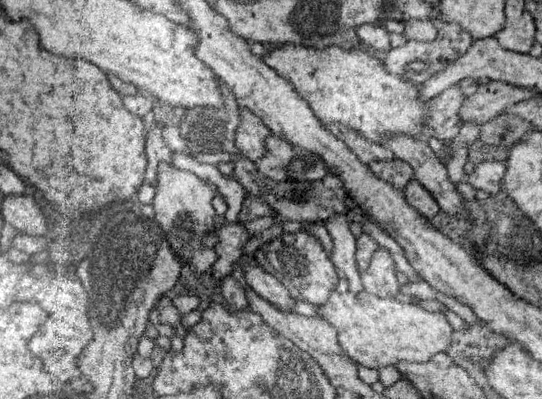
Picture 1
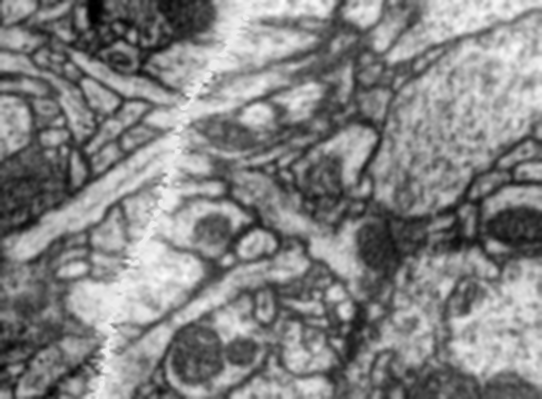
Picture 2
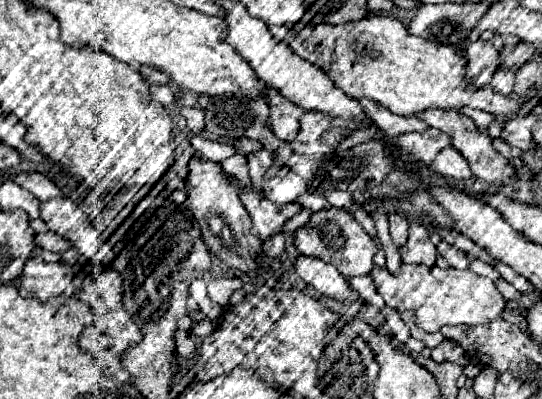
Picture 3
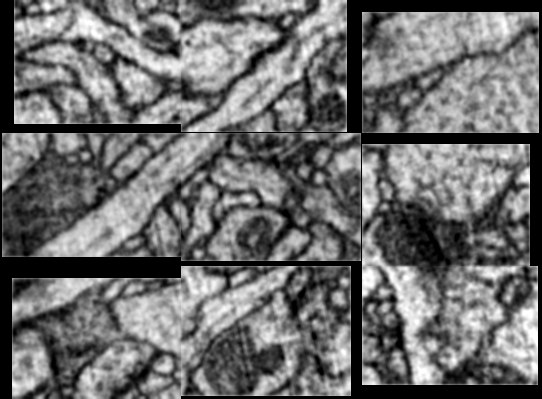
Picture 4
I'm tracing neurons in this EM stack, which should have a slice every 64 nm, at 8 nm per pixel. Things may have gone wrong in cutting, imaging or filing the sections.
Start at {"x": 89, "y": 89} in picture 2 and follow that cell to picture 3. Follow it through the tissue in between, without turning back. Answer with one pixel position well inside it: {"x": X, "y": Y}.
{"x": 482, "y": 59}

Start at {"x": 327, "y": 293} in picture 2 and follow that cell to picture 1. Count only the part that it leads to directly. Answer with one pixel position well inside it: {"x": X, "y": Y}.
{"x": 170, "y": 317}

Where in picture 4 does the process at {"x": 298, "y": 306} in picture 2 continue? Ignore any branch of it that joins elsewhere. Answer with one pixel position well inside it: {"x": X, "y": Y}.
{"x": 339, "y": 299}

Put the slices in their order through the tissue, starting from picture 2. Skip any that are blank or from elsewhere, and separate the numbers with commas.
2, 4, 1, 3

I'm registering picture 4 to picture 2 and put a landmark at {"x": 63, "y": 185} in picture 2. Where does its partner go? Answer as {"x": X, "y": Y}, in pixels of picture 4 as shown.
{"x": 97, "y": 192}

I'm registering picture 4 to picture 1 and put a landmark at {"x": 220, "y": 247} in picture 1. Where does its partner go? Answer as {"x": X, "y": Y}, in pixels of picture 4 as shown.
{"x": 325, "y": 222}

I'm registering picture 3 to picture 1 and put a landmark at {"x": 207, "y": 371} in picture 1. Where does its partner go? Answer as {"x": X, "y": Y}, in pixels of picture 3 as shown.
{"x": 254, "y": 353}

